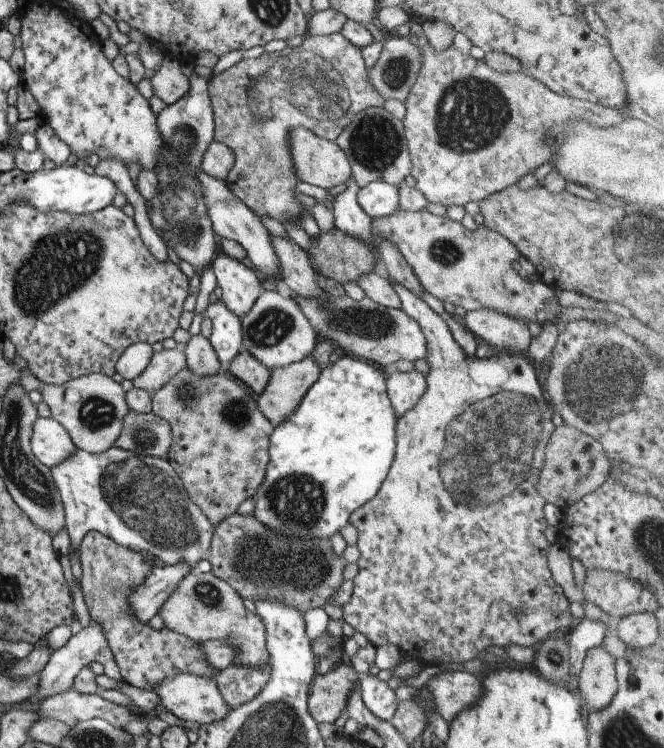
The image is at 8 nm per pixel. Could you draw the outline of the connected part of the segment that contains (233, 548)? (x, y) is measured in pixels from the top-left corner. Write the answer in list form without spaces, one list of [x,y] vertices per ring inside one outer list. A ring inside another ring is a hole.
[[[237,511],[232,512],[213,527],[208,558],[211,565],[210,573],[225,581],[242,599],[273,601],[286,607],[293,607],[303,615],[309,609],[321,609],[330,599],[331,594],[339,590],[344,580],[342,575],[344,565],[339,556],[333,553],[329,539],[319,537],[296,539],[291,535],[286,537],[283,533],[268,529],[253,515],[241,515]]]

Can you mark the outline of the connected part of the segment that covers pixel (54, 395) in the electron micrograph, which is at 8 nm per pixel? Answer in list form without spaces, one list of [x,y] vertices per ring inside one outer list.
[[[25,368],[25,371],[21,370],[18,383],[23,387],[26,393],[37,390],[39,394],[41,394],[43,402],[49,407],[50,417],[55,419],[67,431],[76,449],[81,449],[91,454],[99,454],[105,449],[114,446],[114,440],[119,436],[122,427],[123,417],[129,410],[124,399],[126,392],[123,391],[119,383],[114,382],[111,377],[101,373],[91,373],[60,385],[43,384],[43,382],[37,380],[37,378]]]

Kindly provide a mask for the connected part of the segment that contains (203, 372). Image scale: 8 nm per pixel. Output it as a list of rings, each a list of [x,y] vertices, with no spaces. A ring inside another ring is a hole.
[[[200,334],[192,336],[180,348],[186,358],[186,367],[197,376],[206,377],[221,372],[220,362],[208,338]]]

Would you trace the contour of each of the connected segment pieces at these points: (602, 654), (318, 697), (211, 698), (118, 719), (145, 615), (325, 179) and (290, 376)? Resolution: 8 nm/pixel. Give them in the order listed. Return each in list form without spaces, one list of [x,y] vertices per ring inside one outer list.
[[[597,645],[585,651],[582,667],[576,678],[588,710],[601,710],[616,693],[614,659]]]
[[[346,659],[337,662],[329,672],[316,675],[306,700],[307,710],[313,720],[317,724],[335,722],[343,714],[348,696],[360,678]]]
[[[181,673],[171,677],[170,679],[163,679],[152,691],[161,700],[159,708],[165,708],[173,716],[197,724],[199,726],[211,724],[221,720],[230,710],[230,706],[223,700],[217,688],[216,682],[213,678],[198,677],[195,675],[188,675]]]
[[[71,688],[61,694],[50,696],[37,704],[36,711],[40,718],[55,718],[62,723],[72,724],[79,721],[86,721],[93,717],[99,717],[120,728],[131,720],[141,718],[149,722],[157,716],[157,709],[149,712],[138,713],[129,708],[106,701],[95,693],[86,695]]]
[[[183,561],[163,567],[154,566],[145,582],[128,598],[132,615],[142,623],[147,623],[158,612],[168,595],[172,594],[181,579],[193,569]]]
[[[295,127],[288,132],[288,144],[292,167],[299,182],[307,182],[311,186],[327,190],[331,186],[345,183],[350,177],[350,163],[334,141],[320,139],[318,135],[311,134],[311,131],[303,127]]]
[[[312,354],[299,362],[271,370],[267,386],[257,396],[256,408],[272,427],[284,423],[295,412],[304,392],[319,373],[320,368]]]

